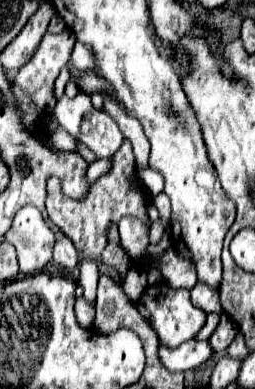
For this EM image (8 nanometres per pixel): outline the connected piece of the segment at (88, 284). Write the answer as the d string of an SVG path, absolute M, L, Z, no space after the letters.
M85 258L85 260L81 262L81 266L79 266L79 280L77 280L77 284L83 288L83 296L85 296L85 300L89 300L89 302L95 300L97 280L99 280L97 262Z

